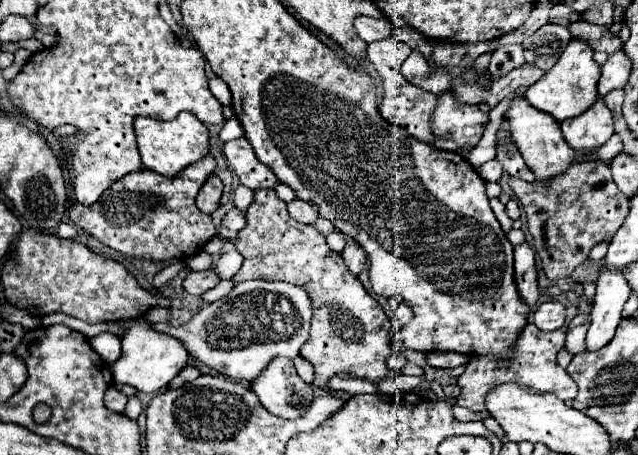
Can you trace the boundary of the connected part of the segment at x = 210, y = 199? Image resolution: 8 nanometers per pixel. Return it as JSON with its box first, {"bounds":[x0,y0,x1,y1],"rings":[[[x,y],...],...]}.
{"bounds":[197,175,223,213],"rings":[[[209,175],[205,185],[201,187],[199,195],[197,195],[197,207],[203,213],[213,213],[219,207],[219,199],[223,193],[223,183],[217,175]]]}

